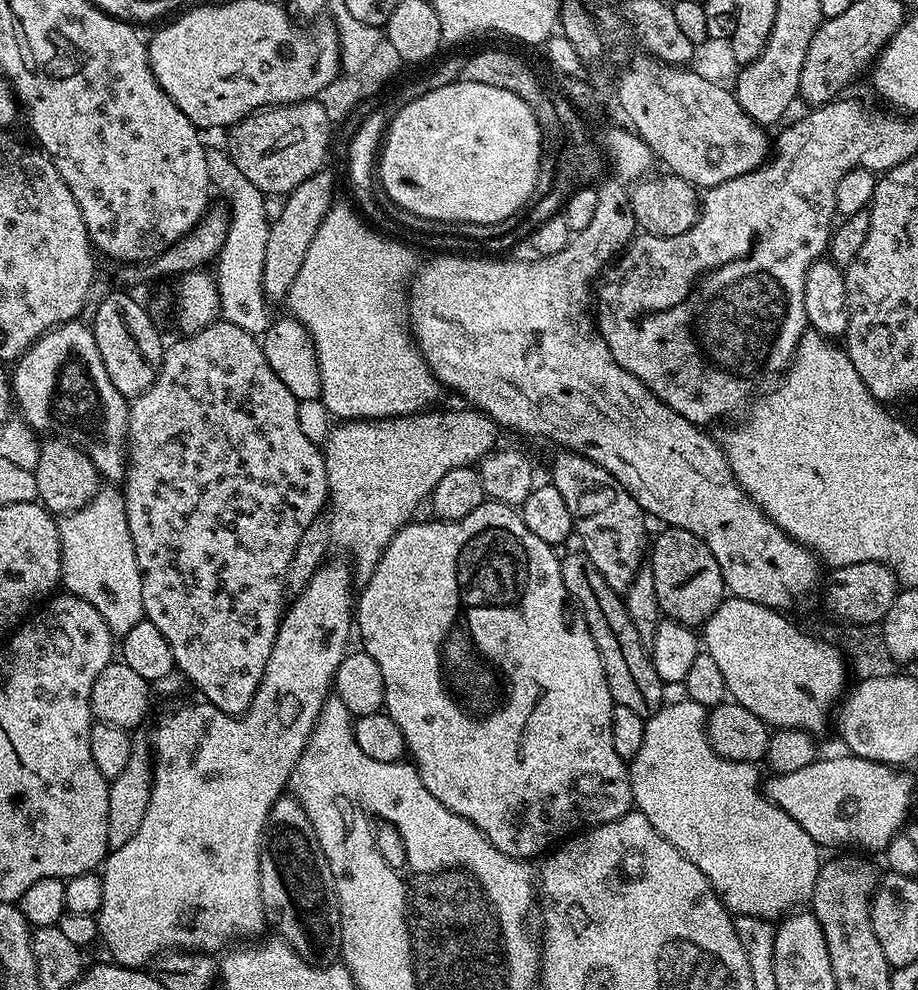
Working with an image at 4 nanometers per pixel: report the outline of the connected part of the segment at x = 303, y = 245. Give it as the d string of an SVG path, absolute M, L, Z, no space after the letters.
M328 170L315 172L306 182L302 182L291 194L283 197L284 205L280 213L275 213L274 226L268 230L268 258L262 268L262 290L270 302L285 299L291 293L292 277L298 274L300 261L306 258L308 244L314 242L316 228L322 226L326 214L334 206L332 200L332 176Z

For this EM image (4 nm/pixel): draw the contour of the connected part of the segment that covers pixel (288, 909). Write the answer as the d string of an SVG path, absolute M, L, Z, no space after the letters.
M291 794L274 802L264 827L260 845L260 889L265 921L276 927L275 935L285 940L306 963L323 966L340 960L340 907L330 866L310 818L306 818L306 812Z

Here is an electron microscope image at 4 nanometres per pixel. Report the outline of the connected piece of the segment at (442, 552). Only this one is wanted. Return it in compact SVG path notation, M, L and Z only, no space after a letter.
M488 500L482 506L478 506L478 510L474 510L471 514L466 514L466 518L458 518L457 520L427 519L422 521L421 524L409 522L405 524L402 530L398 530L398 534L394 534L394 538L386 546L386 550L374 570L374 574L363 583L362 588L364 590L361 594L359 591L358 599L354 604L354 624L358 629L358 636L364 639L364 644L362 644L363 651L368 652L370 658L374 658L374 662L378 662L378 666L382 670L384 708L388 717L394 722L398 722L398 726L404 735L404 747L407 755L410 757L411 763L415 764L416 773L422 778L426 790L430 790L430 794L434 794L434 798L438 798L438 802L442 802L442 806L446 806L454 814L466 818L474 826L478 826L478 830L482 830L482 834L486 834L486 838L495 848L502 850L502 854L506 854L515 860L531 861L533 859L532 856L541 855L540 857L543 857L553 846L559 845L561 842L587 829L596 828L599 824L605 824L606 822L614 822L628 812L633 811L634 801L632 799L630 768L626 761L614 751L614 738L610 738L610 722L612 721L614 701L610 694L610 686L606 682L602 658L598 654L598 646L594 642L594 638L590 634L584 619L575 618L576 620L572 620L568 624L568 608L564 603L569 603L570 597L562 582L562 574L560 573L561 557L559 555L556 556L557 549L551 544L542 542L542 538L538 538L538 534L534 534L530 530L530 526L526 526L526 522L520 517L517 509L510 507L508 504L499 504L496 500Z

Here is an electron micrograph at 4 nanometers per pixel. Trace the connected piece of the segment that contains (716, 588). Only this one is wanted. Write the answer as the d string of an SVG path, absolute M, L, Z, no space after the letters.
M665 527L663 531L650 544L650 567L654 574L654 590L658 590L658 606L667 619L695 629L703 626L726 599L722 570L714 554L710 554L708 547L690 534L690 530Z

